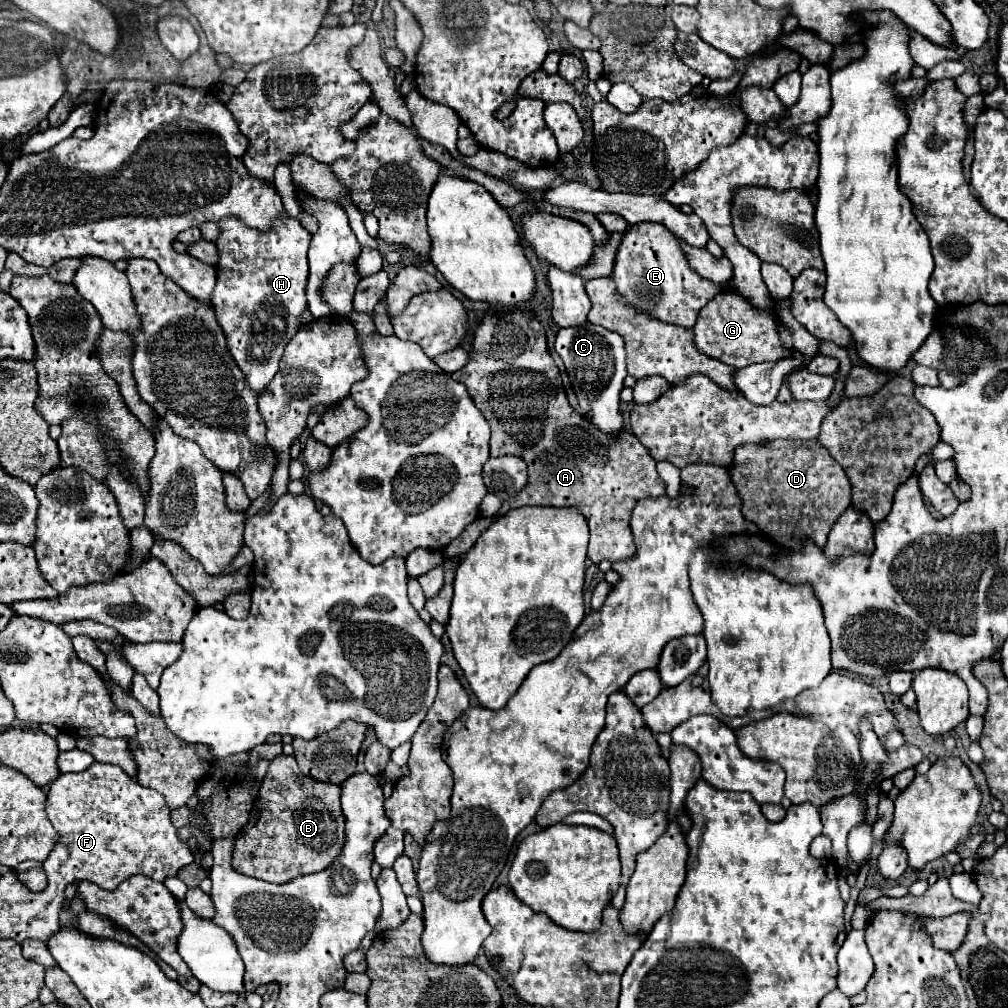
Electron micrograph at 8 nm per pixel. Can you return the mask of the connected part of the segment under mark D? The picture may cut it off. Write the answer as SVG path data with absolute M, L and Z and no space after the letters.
M817 440L739 446L729 472L743 500L743 516L773 542L793 550L801 550L807 540L823 548L831 526L851 504L851 484L843 468Z

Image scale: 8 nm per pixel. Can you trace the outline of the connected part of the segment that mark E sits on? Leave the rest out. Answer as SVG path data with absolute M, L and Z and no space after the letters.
M635 224L627 228L615 258L613 280L619 294L637 312L683 328L693 328L699 310L723 290L721 284L709 282L695 274L695 270L689 270L677 238L661 224Z

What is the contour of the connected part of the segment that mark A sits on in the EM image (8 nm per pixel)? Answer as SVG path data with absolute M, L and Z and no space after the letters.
M499 310L495 314L485 314L479 326L473 330L473 350L469 352L469 362L451 374L453 380L467 386L469 396L473 398L475 406L481 410L485 420L491 426L491 456L503 456L513 454L527 462L529 468L529 480L527 486L513 498L503 500L501 510L491 518L479 518L471 522L463 530L459 538L455 538L447 550L443 552L447 556L463 556L471 550L475 544L475 538L491 524L497 516L507 514L513 508L521 506L575 506L579 508L591 530L589 540L589 560L593 564L599 564L601 560L623 560L635 554L635 542L631 534L631 510L635 504L649 496L663 496L665 494L665 482L659 478L655 470L655 460L645 450L645 446L629 432L623 432L617 442L613 442L611 436L599 432L589 424L589 420L581 414L577 414L563 390L563 382L559 376L559 368L553 362L549 348L547 348L547 336L541 322L535 318L535 314L525 310Z

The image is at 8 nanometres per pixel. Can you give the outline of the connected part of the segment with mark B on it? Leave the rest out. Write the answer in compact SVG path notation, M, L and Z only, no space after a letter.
M281 754L273 758L249 822L235 836L233 868L245 876L273 884L285 884L297 876L325 870L345 842L339 796L341 788L337 784L317 782L301 774L293 756Z

